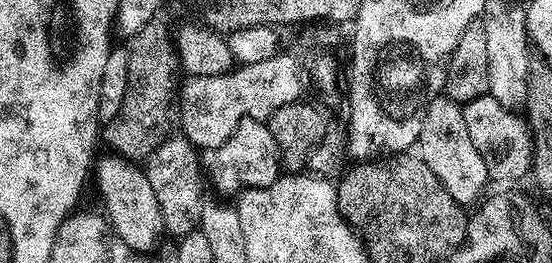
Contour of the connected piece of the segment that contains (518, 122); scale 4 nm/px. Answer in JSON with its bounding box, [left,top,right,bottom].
[462,95,532,181]

